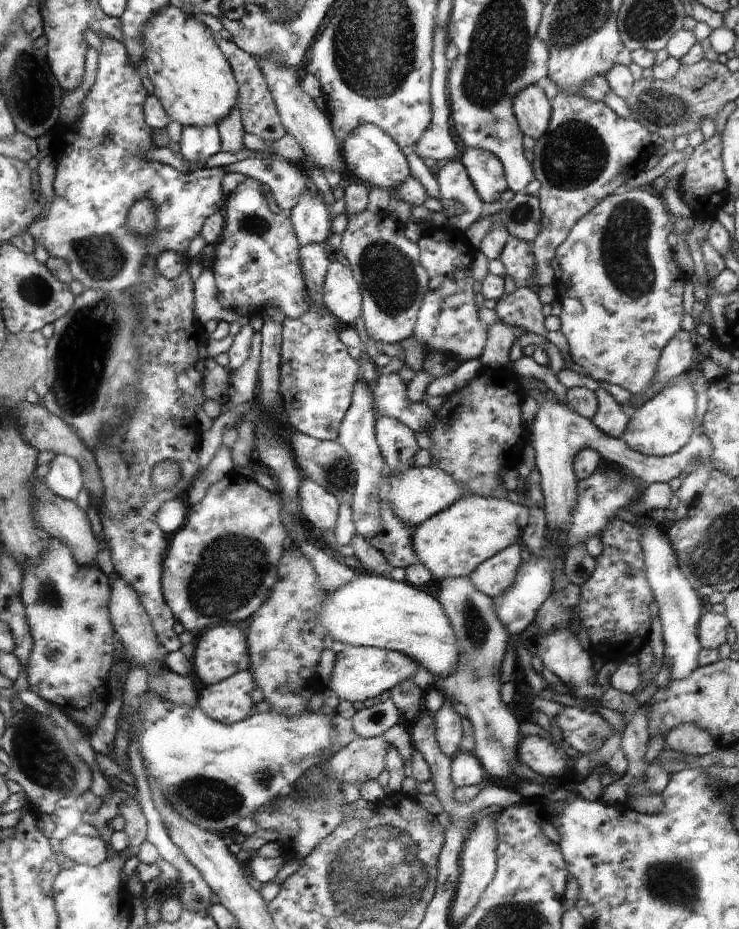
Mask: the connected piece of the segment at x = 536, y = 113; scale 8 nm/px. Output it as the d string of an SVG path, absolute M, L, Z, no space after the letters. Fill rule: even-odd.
M537 84L531 85L529 88L522 90L513 101L513 112L523 136L529 136L536 142L545 140L545 133L551 120L552 110L551 101L548 100L540 86Z

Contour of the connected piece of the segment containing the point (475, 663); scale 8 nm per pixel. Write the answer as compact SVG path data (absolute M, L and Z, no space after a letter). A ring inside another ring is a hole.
M468 577L446 579L442 585L439 604L444 608L453 636L457 638L457 650L461 653L459 660L463 663L446 677L434 676L432 687L444 695L446 702L466 706L467 718L474 729L473 755L489 778L508 778L518 760L517 748L522 738L519 722L501 698L501 665L510 635L497 620L493 599L481 594Z

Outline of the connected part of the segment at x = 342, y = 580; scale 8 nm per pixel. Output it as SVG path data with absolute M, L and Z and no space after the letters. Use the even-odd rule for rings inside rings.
M307 540L301 542L298 548L312 566L326 594L339 590L358 575L359 570L350 569L346 564L339 564L334 557L328 556L326 552L316 548Z

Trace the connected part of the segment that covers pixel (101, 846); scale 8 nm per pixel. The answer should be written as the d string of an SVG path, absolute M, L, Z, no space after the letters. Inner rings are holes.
M73 833L62 840L61 844L60 852L69 856L78 865L84 864L94 867L114 854L114 851L99 836L79 836Z

